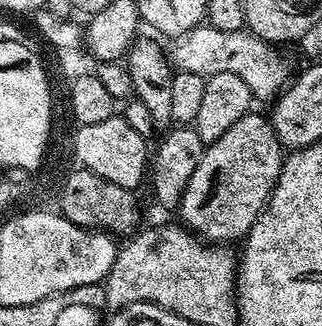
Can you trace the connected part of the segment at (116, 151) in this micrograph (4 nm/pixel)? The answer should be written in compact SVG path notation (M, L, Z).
M115 115L103 119L101 123L78 125L74 133L74 157L81 168L100 175L100 179L108 179L108 183L116 183L125 189L137 190L138 184L148 177L148 144L147 138L135 131L126 121L125 116Z

